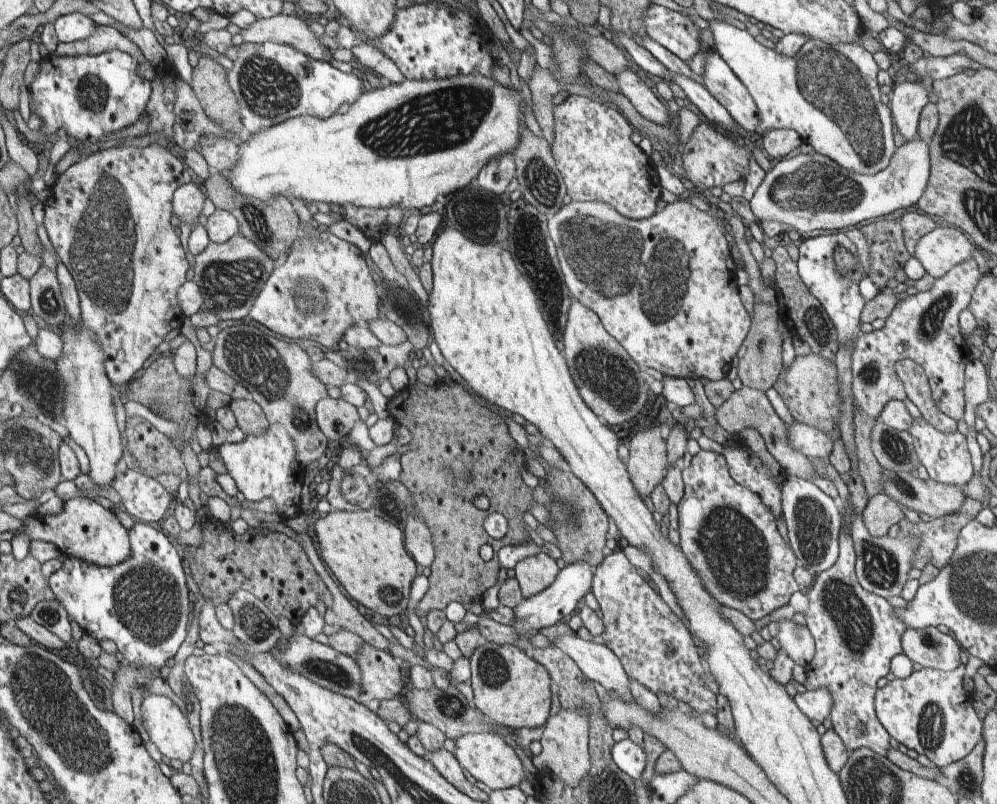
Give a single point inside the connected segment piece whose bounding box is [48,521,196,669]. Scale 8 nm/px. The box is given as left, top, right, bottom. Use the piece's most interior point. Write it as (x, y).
(144, 604)

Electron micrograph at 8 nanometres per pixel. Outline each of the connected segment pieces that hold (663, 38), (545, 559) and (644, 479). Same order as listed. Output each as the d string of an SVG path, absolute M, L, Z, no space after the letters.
M652 3L643 17L648 36L683 61L692 60L700 50L700 27L688 16Z
M540 551L520 561L515 566L514 574L525 600L547 589L555 581L559 569L556 559Z
M652 429L638 431L628 441L628 470L640 495L648 497L666 476L666 442Z

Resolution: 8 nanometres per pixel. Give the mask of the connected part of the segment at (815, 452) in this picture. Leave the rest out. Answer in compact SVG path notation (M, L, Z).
M798 422L785 424L787 441L791 447L797 446L810 459L828 459L833 450L833 440L820 429Z

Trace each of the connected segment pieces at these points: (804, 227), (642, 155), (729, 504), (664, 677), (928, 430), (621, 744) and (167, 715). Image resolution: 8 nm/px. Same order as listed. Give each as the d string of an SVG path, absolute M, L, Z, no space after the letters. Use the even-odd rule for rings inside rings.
M918 135L911 141L906 141L895 150L886 169L873 175L859 175L842 168L831 158L815 154L800 153L794 157L782 158L766 178L760 183L755 195L749 201L751 210L757 222L778 221L786 224L787 229L796 229L800 234L820 234L820 230L848 230L848 226L856 226L880 216L886 216L900 208L916 207L917 202L924 194L931 175L931 154L928 141Z
M570 95L554 106L553 157L562 173L572 201L602 201L629 219L650 218L660 198L659 174L645 152L640 152L630 136L632 126L621 112L607 103Z
M701 450L692 457L690 466L682 469L681 475L685 491L682 500L677 504L680 546L699 574L703 585L724 607L735 608L754 622L788 604L790 596L800 591L794 576L797 558L792 547L780 536L776 528L776 518L761 496L736 483L728 473L726 459L714 452Z
M613 551L605 556L593 573L591 591L596 597L602 611L604 632L601 634L604 645L611 648L623 661L628 676L640 682L648 690L657 694L671 694L676 700L689 704L696 710L698 717L713 714L716 717L716 696L704 687L702 676L707 673L706 666L700 656L698 646L691 631L684 622L668 608L668 604L654 592L654 588L638 576L634 565L626 558L624 551Z
M913 418L913 426L907 431L912 435L917 457L928 471L930 479L952 486L963 487L970 482L974 471L970 452L968 451L968 443L966 443L966 438L958 430L953 433L943 433L928 424L924 418L922 420Z
M630 737L615 742L611 755L616 766L634 780L640 779L646 768L647 754L643 744L634 743Z
M145 696L141 714L149 740L159 748L166 762L174 759L186 762L192 758L196 740L190 722L168 696Z

